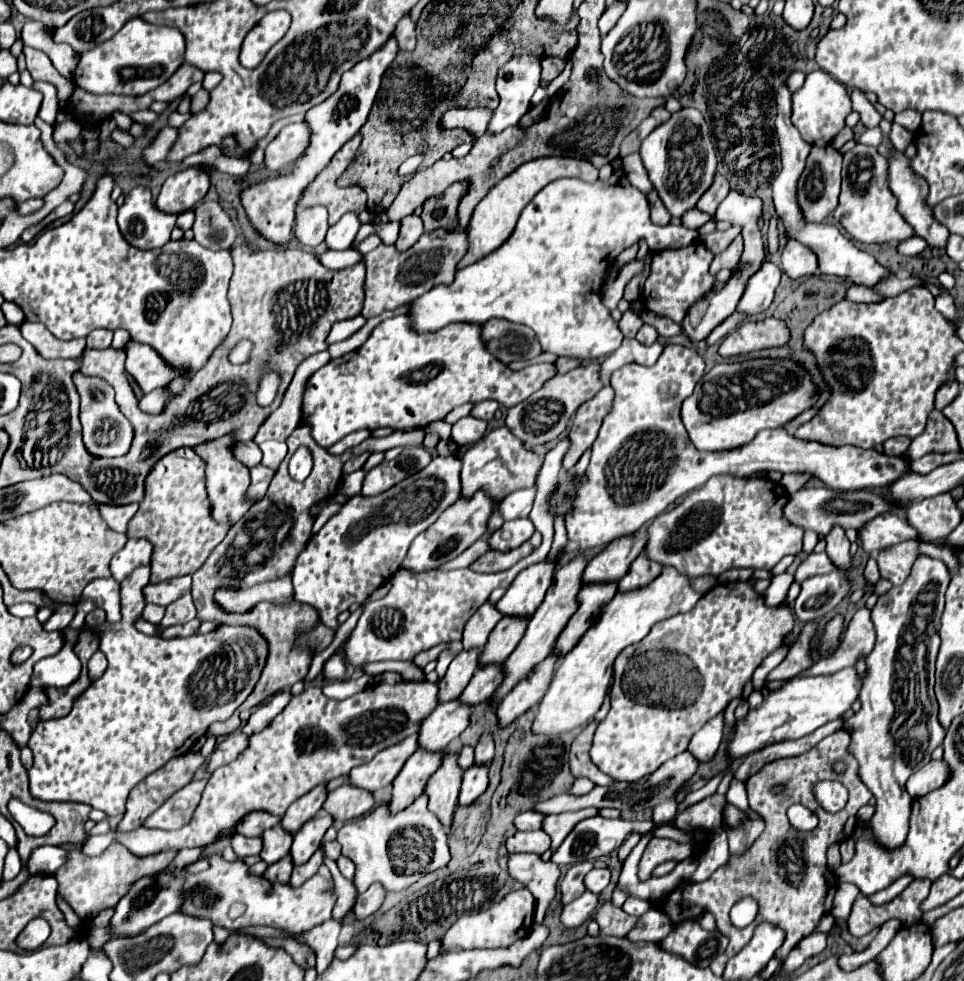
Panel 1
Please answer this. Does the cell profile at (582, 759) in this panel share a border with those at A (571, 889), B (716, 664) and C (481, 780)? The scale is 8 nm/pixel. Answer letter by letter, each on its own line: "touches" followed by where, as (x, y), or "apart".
A: apart
B: touches (593, 761)
C: apart

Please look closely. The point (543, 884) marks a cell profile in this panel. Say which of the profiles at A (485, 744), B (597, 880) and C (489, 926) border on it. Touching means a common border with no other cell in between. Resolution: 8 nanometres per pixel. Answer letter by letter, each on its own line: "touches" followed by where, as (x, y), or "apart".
A: apart
B: apart
C: touches (534, 901)

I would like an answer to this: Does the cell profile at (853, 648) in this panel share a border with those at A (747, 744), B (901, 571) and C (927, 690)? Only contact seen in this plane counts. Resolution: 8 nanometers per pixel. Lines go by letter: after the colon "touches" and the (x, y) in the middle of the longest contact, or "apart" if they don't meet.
A: touches (824, 673)
B: apart
C: touches (874, 633)

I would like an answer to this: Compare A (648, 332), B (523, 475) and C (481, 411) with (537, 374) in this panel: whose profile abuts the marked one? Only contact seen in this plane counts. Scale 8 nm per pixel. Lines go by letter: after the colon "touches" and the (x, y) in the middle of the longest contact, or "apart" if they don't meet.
A: apart
B: apart
C: touches (489, 399)

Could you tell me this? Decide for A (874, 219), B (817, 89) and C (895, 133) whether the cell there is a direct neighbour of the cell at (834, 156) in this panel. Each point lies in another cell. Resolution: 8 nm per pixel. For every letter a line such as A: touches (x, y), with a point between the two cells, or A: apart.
A: touches (840, 183)
B: touches (822, 144)
C: apart

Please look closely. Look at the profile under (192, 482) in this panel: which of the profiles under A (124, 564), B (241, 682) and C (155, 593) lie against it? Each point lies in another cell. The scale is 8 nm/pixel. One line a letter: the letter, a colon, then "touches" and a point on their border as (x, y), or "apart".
A: touches (150, 545)
B: touches (150, 573)
C: touches (170, 578)

